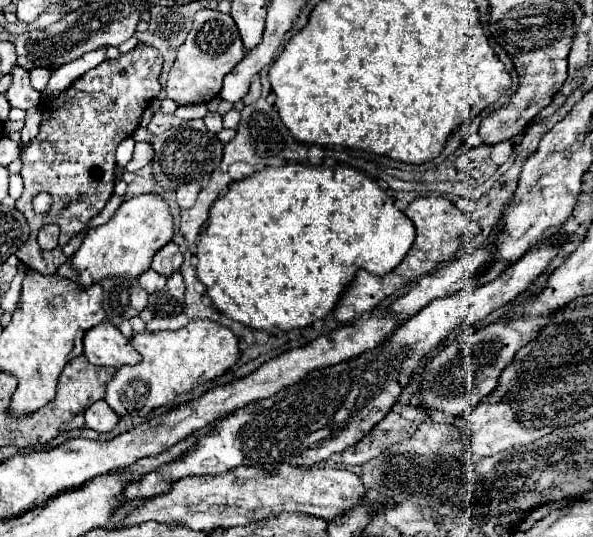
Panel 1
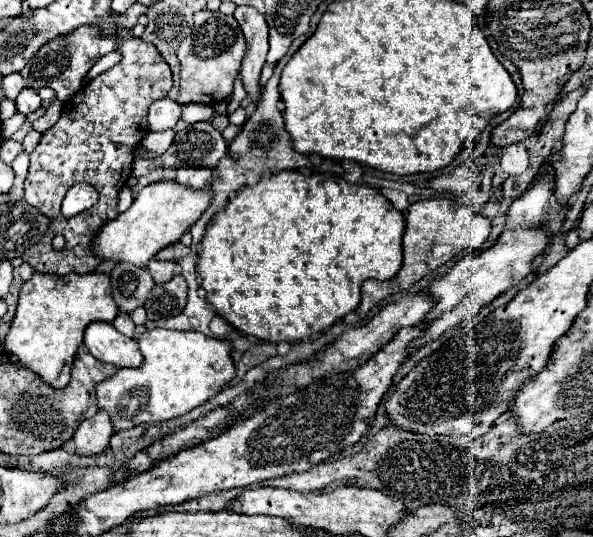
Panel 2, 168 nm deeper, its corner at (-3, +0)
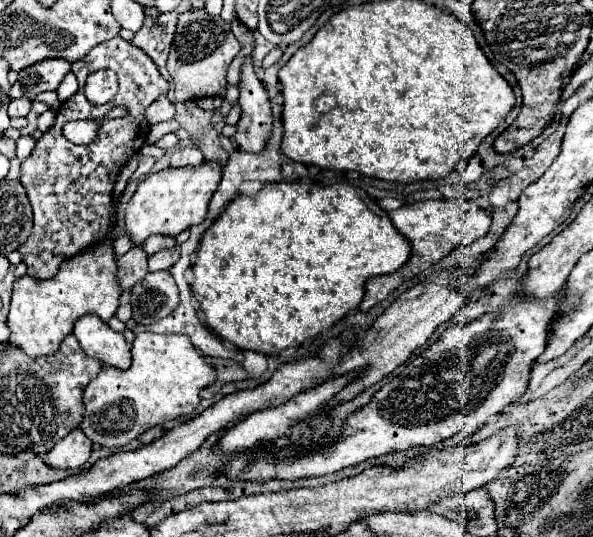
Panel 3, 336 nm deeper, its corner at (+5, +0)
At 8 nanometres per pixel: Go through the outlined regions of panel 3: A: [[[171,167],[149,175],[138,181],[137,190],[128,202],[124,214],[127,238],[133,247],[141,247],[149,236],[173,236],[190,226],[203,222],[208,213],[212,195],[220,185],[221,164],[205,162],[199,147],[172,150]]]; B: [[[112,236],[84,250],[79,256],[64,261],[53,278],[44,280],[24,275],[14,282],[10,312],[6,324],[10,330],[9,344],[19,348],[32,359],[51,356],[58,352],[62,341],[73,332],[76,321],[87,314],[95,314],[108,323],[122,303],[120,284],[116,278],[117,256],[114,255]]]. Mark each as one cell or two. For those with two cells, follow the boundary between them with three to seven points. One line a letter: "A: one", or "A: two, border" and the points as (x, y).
A: two, border (204, 162), (196, 167), (170, 167)
B: one

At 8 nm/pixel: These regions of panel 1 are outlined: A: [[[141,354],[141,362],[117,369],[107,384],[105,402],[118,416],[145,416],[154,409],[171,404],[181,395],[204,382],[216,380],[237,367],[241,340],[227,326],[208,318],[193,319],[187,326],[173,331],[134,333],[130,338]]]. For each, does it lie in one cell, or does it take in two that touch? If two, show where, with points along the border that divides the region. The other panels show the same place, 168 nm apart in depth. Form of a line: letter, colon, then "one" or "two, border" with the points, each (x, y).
A: one

